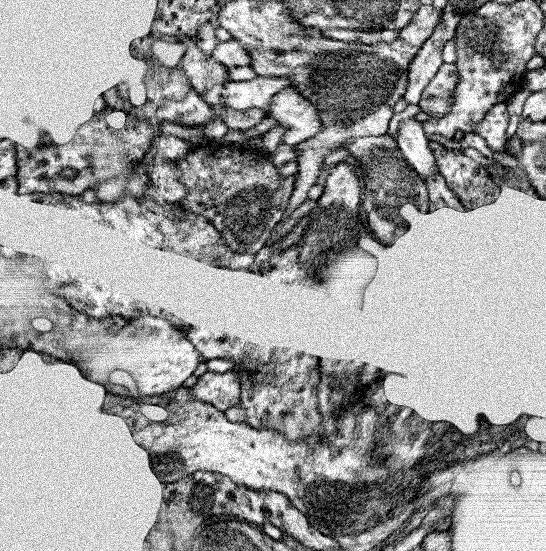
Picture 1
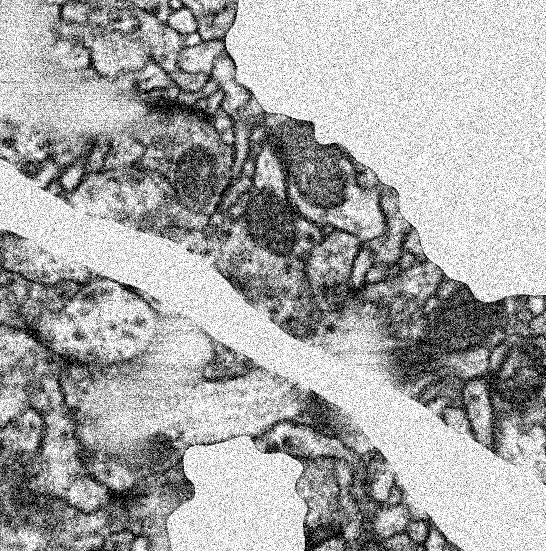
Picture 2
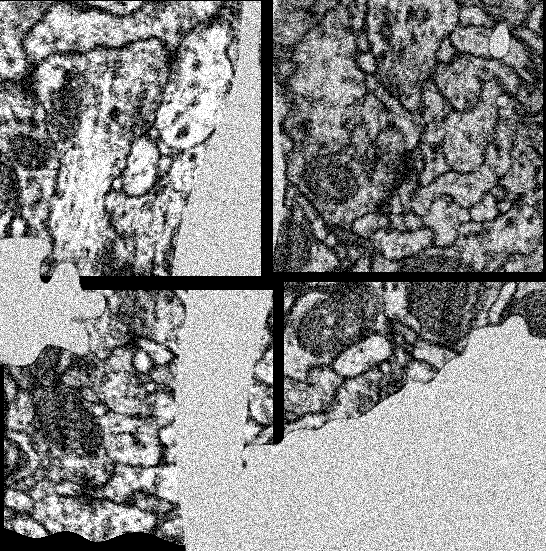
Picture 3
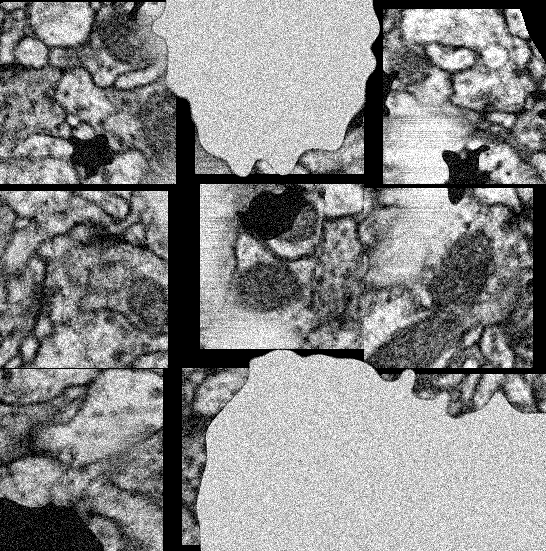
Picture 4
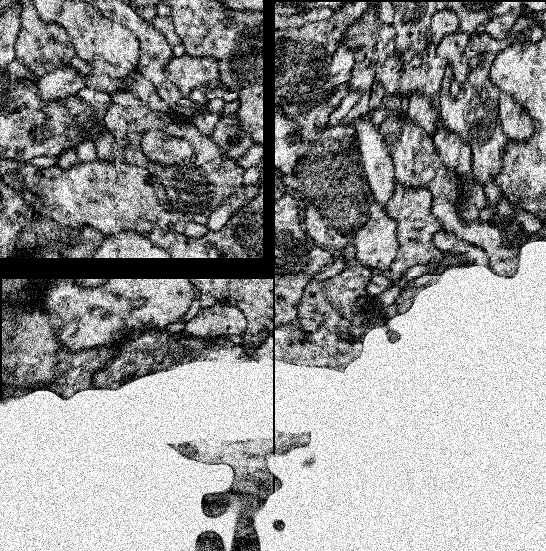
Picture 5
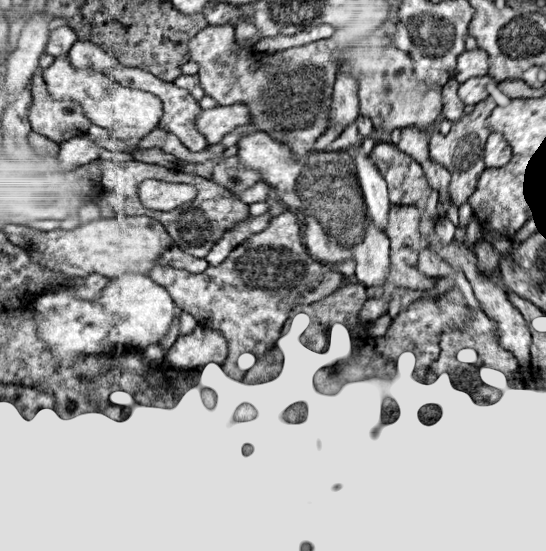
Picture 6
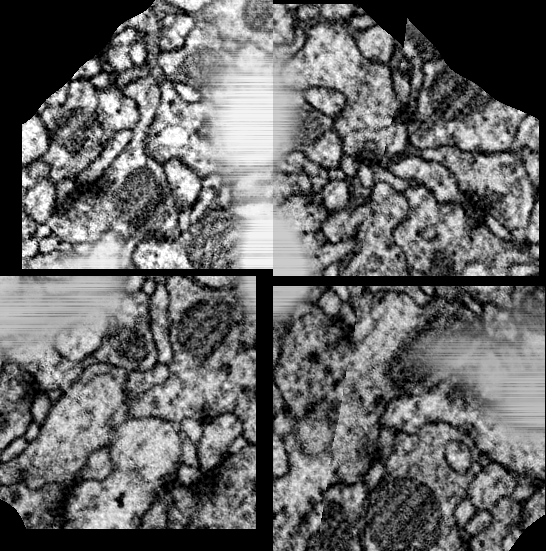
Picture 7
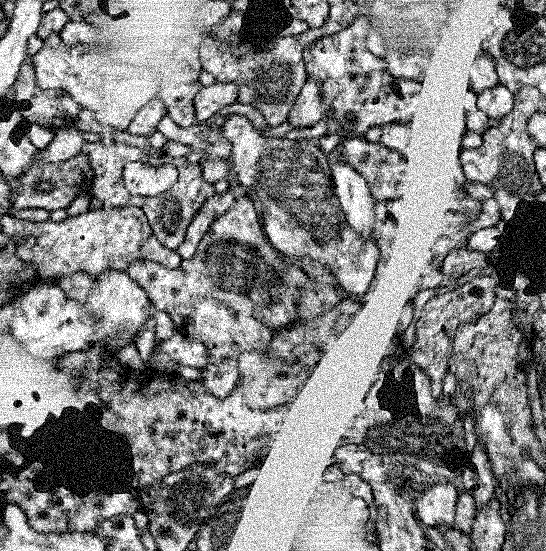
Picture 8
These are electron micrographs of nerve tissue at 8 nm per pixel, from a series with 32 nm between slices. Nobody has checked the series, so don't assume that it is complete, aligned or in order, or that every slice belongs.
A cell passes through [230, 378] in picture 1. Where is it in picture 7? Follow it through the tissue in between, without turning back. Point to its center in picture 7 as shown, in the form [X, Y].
[219, 434]

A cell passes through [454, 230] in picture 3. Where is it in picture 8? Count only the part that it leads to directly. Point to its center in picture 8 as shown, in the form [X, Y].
[210, 101]

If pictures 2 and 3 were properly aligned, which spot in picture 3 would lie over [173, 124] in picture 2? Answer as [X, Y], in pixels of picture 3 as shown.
[385, 171]

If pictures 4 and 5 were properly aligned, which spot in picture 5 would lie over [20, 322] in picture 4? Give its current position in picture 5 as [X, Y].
[70, 131]

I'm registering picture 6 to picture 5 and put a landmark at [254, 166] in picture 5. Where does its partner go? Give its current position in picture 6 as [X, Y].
[262, 202]

